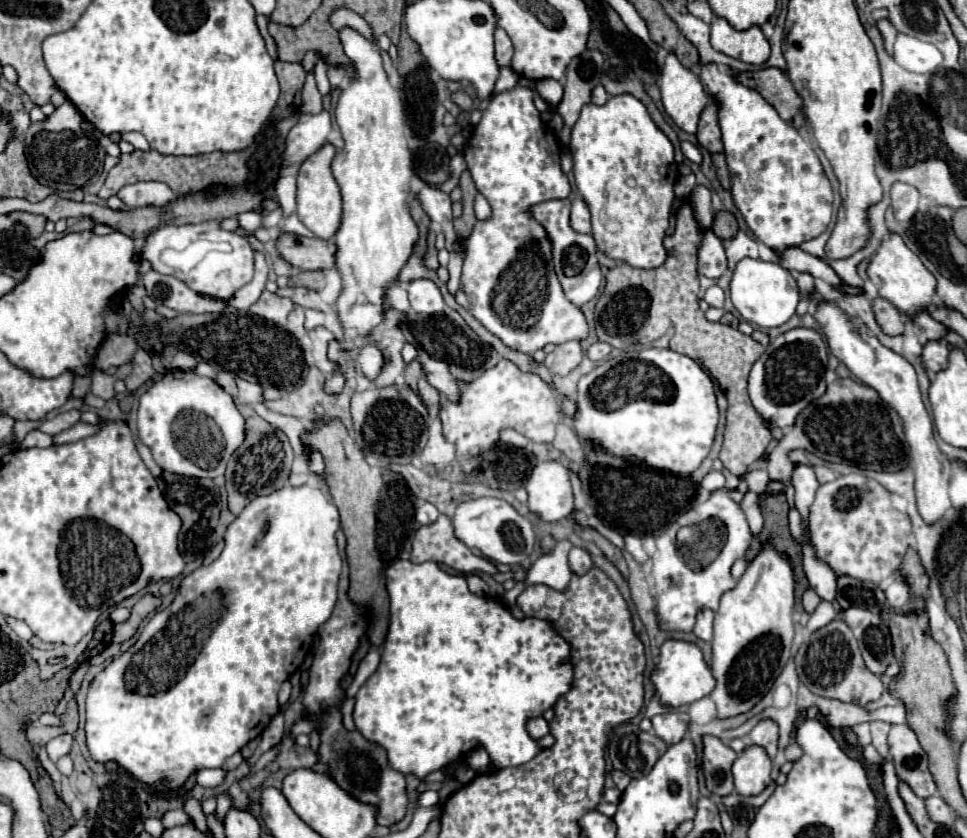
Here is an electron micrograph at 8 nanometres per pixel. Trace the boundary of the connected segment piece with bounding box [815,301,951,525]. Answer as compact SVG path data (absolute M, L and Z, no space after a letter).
M835 301L819 303L815 311L815 319L821 323L831 351L847 365L847 369L859 377L863 383L879 391L881 399L893 407L901 421L903 421L903 431L905 439L911 449L911 459L915 467L915 495L917 495L917 507L919 515L927 525L937 525L947 509L951 507L949 499L949 477L951 477L951 459L937 447L935 437L933 437L933 423L931 417L923 405L921 391L917 385L917 373L913 365L903 359L901 355L893 353L891 349L883 347L875 337L865 333L865 327L857 327L853 317L843 311Z

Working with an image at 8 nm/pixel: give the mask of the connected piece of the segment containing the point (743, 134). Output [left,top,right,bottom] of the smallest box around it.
[699,63,833,251]

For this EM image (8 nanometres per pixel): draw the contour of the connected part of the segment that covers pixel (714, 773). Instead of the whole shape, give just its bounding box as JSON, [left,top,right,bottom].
[703,735,737,795]

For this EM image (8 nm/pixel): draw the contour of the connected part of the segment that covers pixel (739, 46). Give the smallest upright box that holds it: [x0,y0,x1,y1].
[711,17,769,65]

